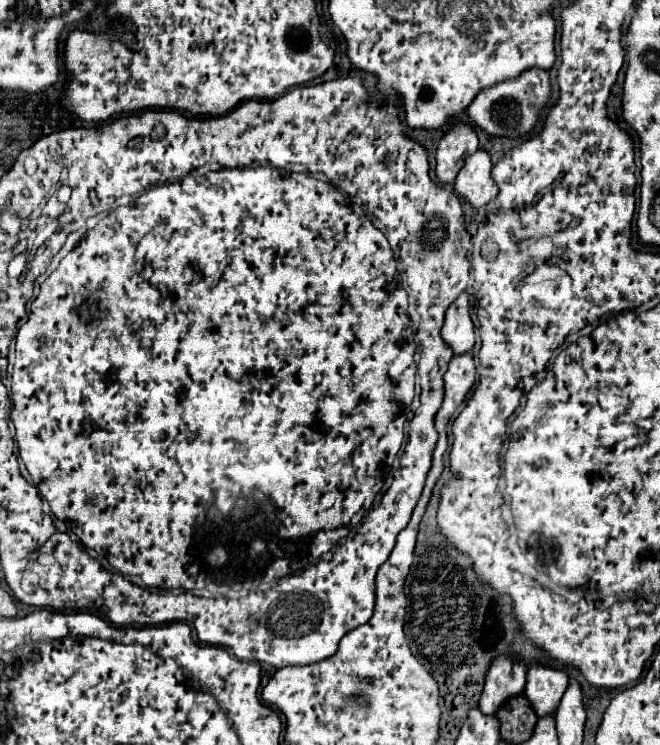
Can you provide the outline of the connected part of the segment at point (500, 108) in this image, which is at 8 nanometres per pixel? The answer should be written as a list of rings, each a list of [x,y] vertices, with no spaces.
[[[530,69],[522,73],[516,81],[504,81],[504,85],[494,85],[476,97],[476,101],[468,107],[468,121],[474,127],[480,127],[490,137],[508,137],[514,141],[526,141],[528,133],[540,121],[540,113],[548,105],[552,97],[550,75],[544,69]]]

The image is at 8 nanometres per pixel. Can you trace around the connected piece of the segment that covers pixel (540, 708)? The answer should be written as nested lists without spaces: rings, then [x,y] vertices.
[[[534,663],[528,671],[528,683],[524,695],[538,717],[548,717],[556,713],[566,689],[568,689],[568,677],[562,671],[554,671]]]

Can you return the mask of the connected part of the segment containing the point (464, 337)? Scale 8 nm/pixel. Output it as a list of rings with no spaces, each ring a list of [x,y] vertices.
[[[462,293],[446,311],[442,337],[454,355],[464,355],[474,347],[474,325],[468,307],[468,295]]]

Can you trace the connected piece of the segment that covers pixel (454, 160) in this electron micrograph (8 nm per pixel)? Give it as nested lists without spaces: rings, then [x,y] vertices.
[[[456,123],[442,137],[436,151],[436,177],[442,185],[452,185],[466,159],[478,151],[478,137],[472,125]]]

